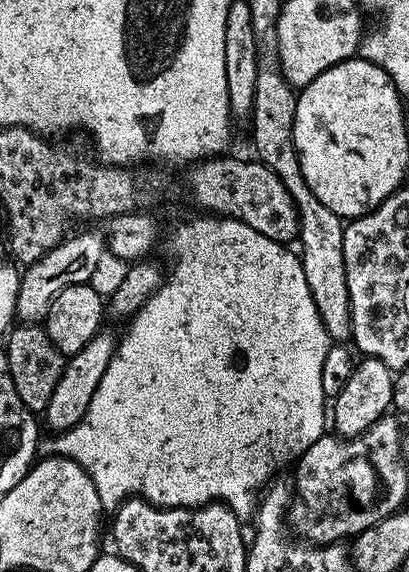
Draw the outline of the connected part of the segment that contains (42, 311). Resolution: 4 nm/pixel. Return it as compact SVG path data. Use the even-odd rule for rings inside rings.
M81 232L78 236L70 235L60 244L56 244L51 251L43 254L43 258L39 258L21 272L16 319L21 322L44 321L57 292L72 284L90 283L104 256L107 256L107 240L102 233L100 236L97 232Z

